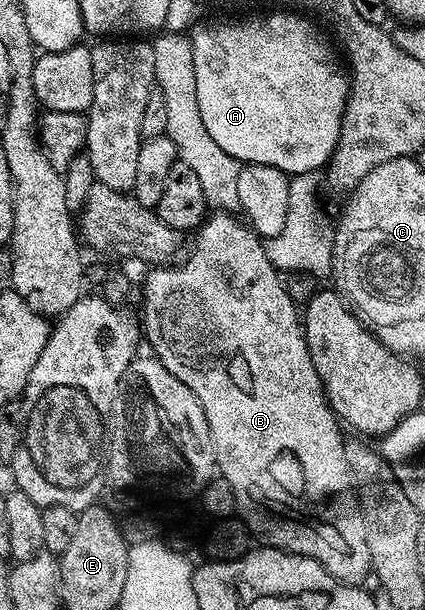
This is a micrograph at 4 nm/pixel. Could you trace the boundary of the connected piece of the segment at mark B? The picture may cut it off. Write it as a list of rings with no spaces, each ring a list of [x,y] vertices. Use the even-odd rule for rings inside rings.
[[[231,213],[208,214],[207,218],[204,219],[202,226],[194,232],[193,238],[195,238],[195,244],[192,245],[191,252],[188,253],[187,260],[185,260],[184,263],[175,261],[170,265],[152,266],[150,270],[148,270],[151,272],[148,273],[147,280],[143,283],[143,319],[141,315],[141,331],[145,336],[145,343],[148,343],[148,345],[152,347],[150,350],[153,352],[154,358],[161,360],[165,365],[165,369],[169,369],[169,373],[173,373],[182,383],[189,385],[189,389],[193,389],[193,393],[201,401],[201,409],[205,409],[205,421],[209,421],[209,433],[213,437],[213,449],[215,450],[215,461],[218,474],[222,476],[222,478],[227,479],[229,485],[233,485],[233,493],[235,494],[238,510],[241,512],[241,515],[243,511],[244,516],[242,515],[242,518],[245,520],[248,528],[250,528],[256,536],[264,535],[264,537],[267,538],[264,540],[266,540],[270,546],[278,547],[281,551],[291,551],[294,555],[304,555],[313,561],[317,561],[326,571],[328,571],[329,574],[333,577],[337,577],[343,583],[354,583],[356,585],[362,584],[364,582],[362,579],[365,578],[366,575],[370,576],[372,574],[369,542],[366,541],[363,508],[360,506],[360,498],[357,496],[355,488],[352,486],[349,463],[346,461],[345,457],[345,435],[342,435],[342,433],[339,432],[339,427],[341,428],[340,420],[337,418],[335,410],[331,407],[331,402],[327,400],[327,392],[323,389],[323,382],[319,380],[317,369],[309,357],[307,336],[303,334],[300,308],[289,297],[289,293],[287,292],[287,288],[284,280],[281,278],[280,272],[269,261],[264,240],[256,235],[246,222],[240,221],[240,223],[238,223],[234,218],[236,218],[236,216]]]

